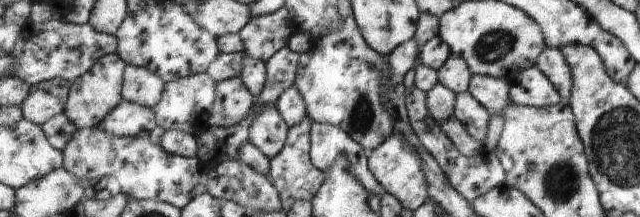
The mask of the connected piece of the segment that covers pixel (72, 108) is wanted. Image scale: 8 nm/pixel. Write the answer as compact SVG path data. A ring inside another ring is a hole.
M107 54L73 83L64 114L77 129L99 127L101 120L122 100L121 77L126 66L117 54Z

